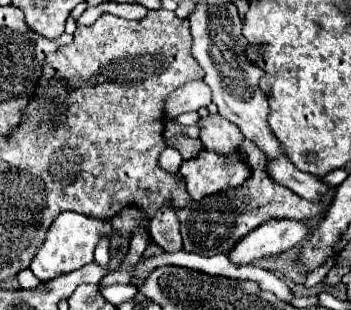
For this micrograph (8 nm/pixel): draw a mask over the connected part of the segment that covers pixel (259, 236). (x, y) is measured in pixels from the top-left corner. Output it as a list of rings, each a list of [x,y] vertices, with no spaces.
[[[271,219],[259,225],[255,231],[247,233],[243,239],[239,239],[227,253],[227,257],[233,265],[277,257],[283,251],[299,245],[309,235],[309,231],[311,227],[307,221]]]

